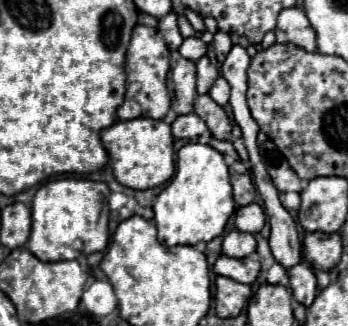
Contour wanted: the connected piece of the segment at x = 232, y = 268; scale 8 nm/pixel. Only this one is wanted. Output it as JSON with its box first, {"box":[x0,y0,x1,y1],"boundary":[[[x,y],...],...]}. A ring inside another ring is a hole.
{"box":[214,256,260,284],"boundary":[[[220,256],[214,264],[214,272],[220,276],[228,276],[242,284],[254,284],[254,280],[258,278],[258,272],[260,272],[260,262],[252,256],[248,256],[248,258]]]}

